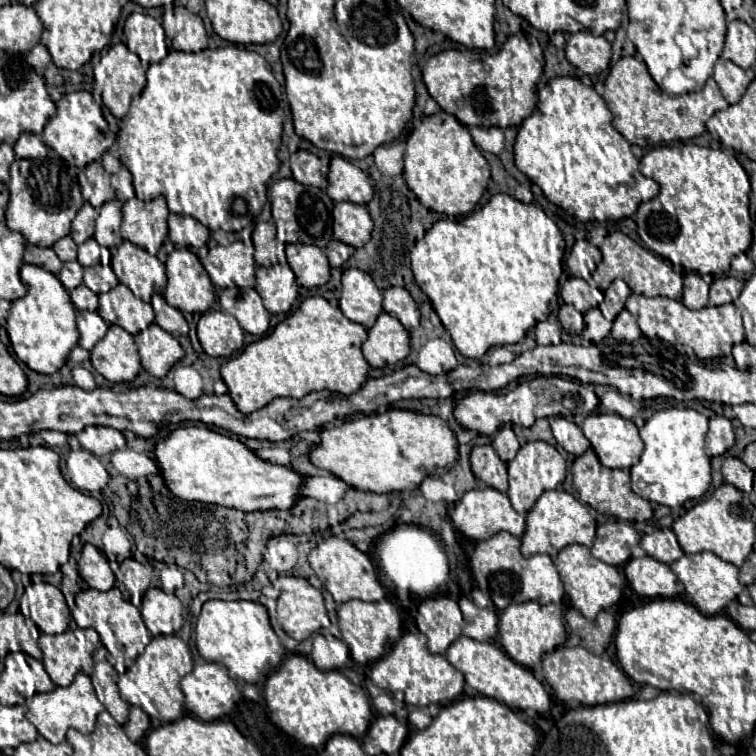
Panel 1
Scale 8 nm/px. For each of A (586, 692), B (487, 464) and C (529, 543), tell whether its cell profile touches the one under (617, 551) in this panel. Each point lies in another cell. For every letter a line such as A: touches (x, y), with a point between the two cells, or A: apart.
A: apart
B: apart
C: touches (594, 536)

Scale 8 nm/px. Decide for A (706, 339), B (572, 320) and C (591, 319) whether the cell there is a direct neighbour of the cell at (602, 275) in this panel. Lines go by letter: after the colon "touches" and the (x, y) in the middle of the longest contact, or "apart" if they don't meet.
A: touches (656, 296)
B: apart
C: apart

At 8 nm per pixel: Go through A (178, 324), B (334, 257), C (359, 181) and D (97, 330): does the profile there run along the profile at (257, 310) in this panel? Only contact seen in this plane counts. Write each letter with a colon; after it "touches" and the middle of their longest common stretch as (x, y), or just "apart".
A: apart
B: apart
C: apart
D: apart

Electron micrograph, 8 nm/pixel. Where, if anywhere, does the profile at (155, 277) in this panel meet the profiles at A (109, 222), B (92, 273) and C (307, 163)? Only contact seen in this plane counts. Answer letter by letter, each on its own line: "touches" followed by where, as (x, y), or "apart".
A: touches (118, 245)
B: touches (115, 274)
C: apart

